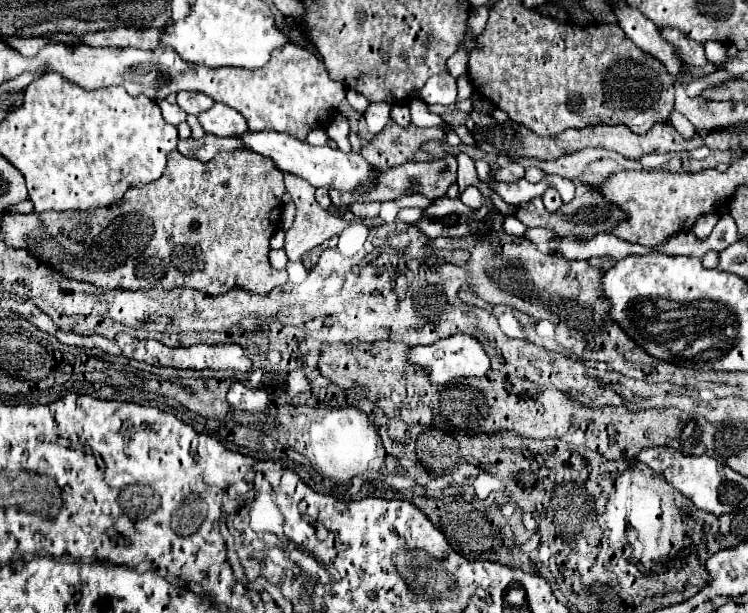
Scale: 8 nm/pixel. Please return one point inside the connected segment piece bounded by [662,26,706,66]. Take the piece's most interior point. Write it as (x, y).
(692, 53)

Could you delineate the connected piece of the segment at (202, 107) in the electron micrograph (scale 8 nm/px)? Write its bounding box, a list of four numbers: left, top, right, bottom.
[178,92,214,114]

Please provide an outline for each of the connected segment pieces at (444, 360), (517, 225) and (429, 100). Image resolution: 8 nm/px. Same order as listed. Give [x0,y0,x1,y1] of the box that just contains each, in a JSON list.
[[408,334,490,384],[503,216,527,236],[420,72,458,106]]

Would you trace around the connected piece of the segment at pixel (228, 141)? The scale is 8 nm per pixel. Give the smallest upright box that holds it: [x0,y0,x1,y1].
[178,134,244,162]

